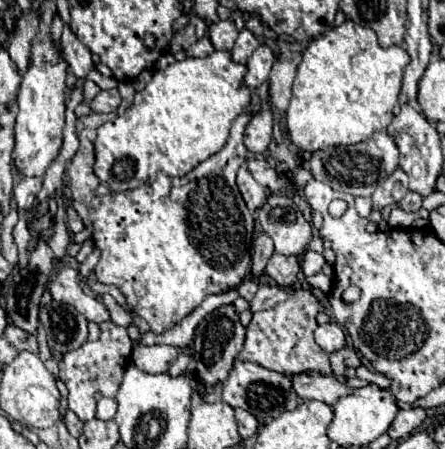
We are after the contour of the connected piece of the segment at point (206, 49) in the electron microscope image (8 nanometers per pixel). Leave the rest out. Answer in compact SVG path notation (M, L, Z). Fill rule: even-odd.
M205 35L205 37L201 37L197 43L193 43L193 45L191 45L189 55L191 55L191 57L207 57L207 55L211 55L213 51L215 51L215 49L213 49L213 45L211 45L209 37Z

